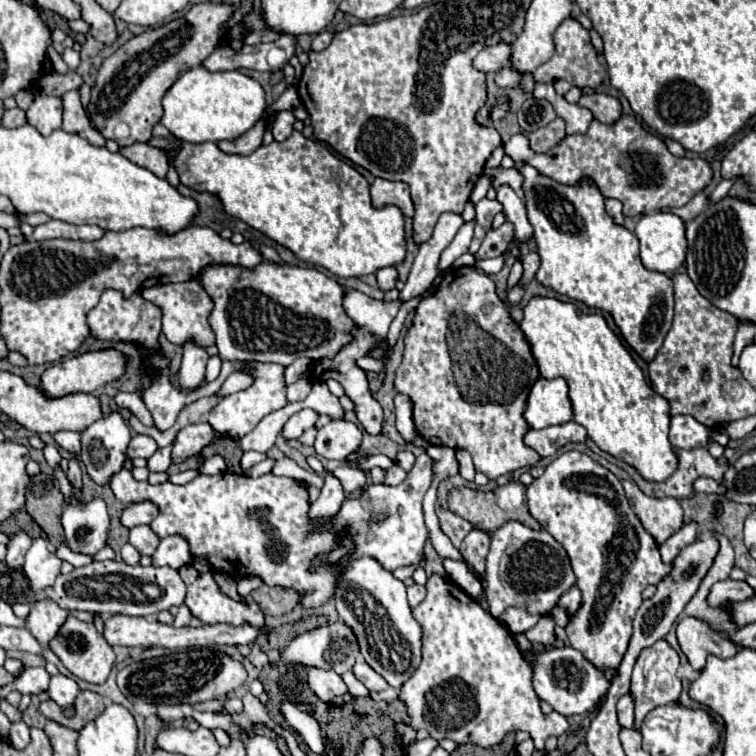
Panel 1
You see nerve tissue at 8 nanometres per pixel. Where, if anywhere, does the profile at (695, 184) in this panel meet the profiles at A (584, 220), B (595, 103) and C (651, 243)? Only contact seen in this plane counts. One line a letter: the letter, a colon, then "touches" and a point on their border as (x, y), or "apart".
A: touches (565, 183)
B: touches (608, 123)
C: touches (653, 211)

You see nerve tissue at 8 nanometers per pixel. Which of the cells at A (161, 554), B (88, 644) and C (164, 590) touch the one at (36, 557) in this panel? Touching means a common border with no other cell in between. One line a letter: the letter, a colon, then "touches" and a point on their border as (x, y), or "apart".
A: apart
B: apart
C: touches (52, 584)

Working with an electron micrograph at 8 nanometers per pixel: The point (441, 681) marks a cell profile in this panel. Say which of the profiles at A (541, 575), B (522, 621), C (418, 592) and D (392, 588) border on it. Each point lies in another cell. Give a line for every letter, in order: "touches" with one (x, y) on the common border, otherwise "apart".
A: touches (492, 614)
B: touches (505, 626)
C: touches (423, 599)
D: touches (420, 648)

